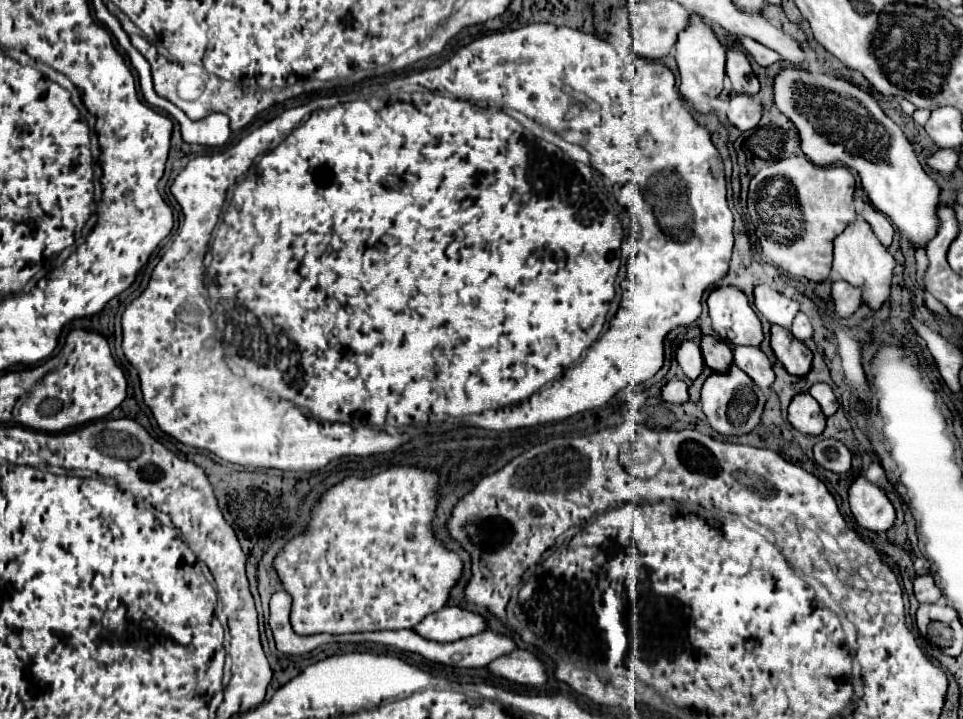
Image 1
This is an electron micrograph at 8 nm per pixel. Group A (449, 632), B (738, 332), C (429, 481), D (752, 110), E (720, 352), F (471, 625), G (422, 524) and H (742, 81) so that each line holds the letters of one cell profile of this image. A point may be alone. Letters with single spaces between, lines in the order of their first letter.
A F
B
C G
D
E
H

